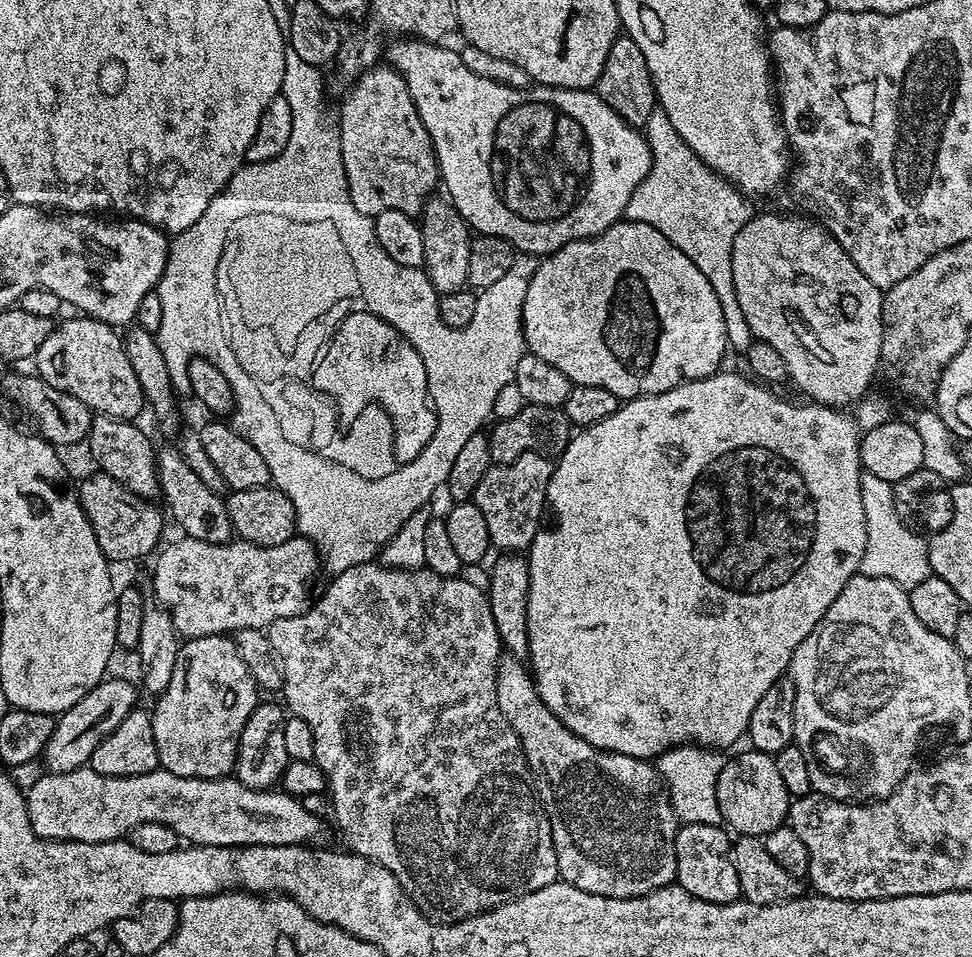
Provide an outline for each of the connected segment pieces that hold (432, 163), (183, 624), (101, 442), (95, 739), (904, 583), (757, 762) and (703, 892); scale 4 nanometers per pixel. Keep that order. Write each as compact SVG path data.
M375 66L348 89L338 127L350 202L373 218L382 210L402 210L411 216L423 212L424 203L438 188L436 152L406 82L391 66Z
M189 536L179 539L159 549L156 569L152 572L152 588L160 599L157 601L172 613L172 621L181 637L235 634L247 628L267 630L278 618L294 618L309 608L308 595L316 575L322 572L322 557L303 536L291 536L282 546L258 546L239 538L226 544L202 542Z
M93 415L92 429L86 441L86 448L92 451L92 460L97 469L106 474L110 474L110 478L114 478L114 482L122 482L122 486L126 486L126 490L130 490L134 494L138 494L144 500L152 500L159 497L160 479L156 473L156 454L157 449L152 448L152 440L139 428L139 423L130 420L119 420L113 416Z
M105 678L98 686L94 686L94 690L90 690L90 694L86 694L86 698L82 698L82 702L59 713L54 734L50 734L50 742L46 742L44 747L43 767L50 772L69 772L85 767L98 742L109 736L120 725L122 718L126 718L126 714L130 714L137 707L137 685L133 684L128 680Z
M861 471L860 485L862 486L862 510L866 510L866 550L862 554L860 572L874 578L890 578L890 582L898 582L904 589L911 590L914 586L918 586L918 582L922 582L927 576L932 575L925 537L922 538L918 533L911 532L904 525L907 524L905 517L900 516L894 506L891 484L886 483L882 478L878 478L875 474Z
M755 750L747 751L738 753L733 760L725 759L716 787L718 810L721 821L736 836L763 838L787 821L790 797L778 775L775 755Z
M681 823L676 830L676 879L675 883L685 888L690 895L699 900L715 904L733 904L741 899L738 886L738 870L732 861L733 841L720 824Z

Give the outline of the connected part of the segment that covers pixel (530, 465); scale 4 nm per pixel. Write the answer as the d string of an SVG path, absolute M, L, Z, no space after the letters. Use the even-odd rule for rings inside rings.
M531 452L522 454L522 458L514 458L514 462L509 464L493 464L486 478L478 482L471 503L476 504L486 518L493 549L504 554L520 554L534 542L537 532L542 528L540 515L546 512L553 467L549 457Z

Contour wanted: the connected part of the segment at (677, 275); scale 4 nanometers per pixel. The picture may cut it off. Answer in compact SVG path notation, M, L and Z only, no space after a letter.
M621 219L612 224L605 232L597 236L587 236L584 240L571 240L566 246L541 259L536 265L534 278L530 278L530 286L526 290L526 298L522 306L522 326L524 327L524 342L527 351L533 356L542 358L542 362L550 362L557 370L562 370L573 385L602 386L602 390L610 390L622 402L637 400L640 396L662 394L685 380L701 380L721 371L724 352L729 351L726 338L726 321L722 318L722 305L714 295L714 286L706 282L706 274L670 242L670 238L658 234L654 226L646 226L646 222L634 222Z

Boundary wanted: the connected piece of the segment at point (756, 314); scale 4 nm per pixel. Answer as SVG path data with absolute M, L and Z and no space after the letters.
M764 212L753 214L750 222L742 226L738 232L738 238L734 240L734 290L738 290L738 302L742 305L742 315L746 317L746 323L750 325L753 337L762 342L770 342L778 354L786 361L786 370L791 383L796 383L805 392L809 401L824 404L827 408L847 409L869 395L872 379L878 376L880 366L880 351L882 350L882 338L884 337L884 298L882 289L874 286L858 266L854 266L854 258L842 250L839 242L824 229L824 225L809 218L807 215L779 216L776 212Z

